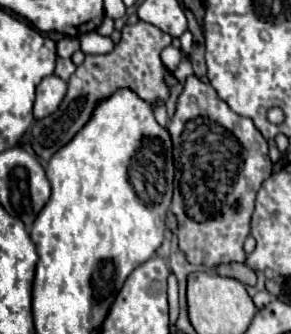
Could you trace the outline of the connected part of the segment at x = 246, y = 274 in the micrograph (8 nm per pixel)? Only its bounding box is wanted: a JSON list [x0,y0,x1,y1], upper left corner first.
[215,263,255,285]

